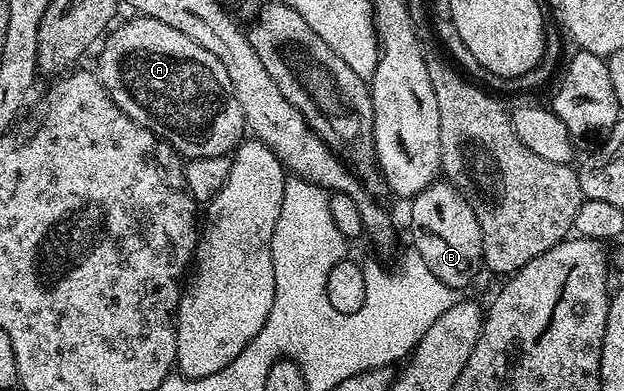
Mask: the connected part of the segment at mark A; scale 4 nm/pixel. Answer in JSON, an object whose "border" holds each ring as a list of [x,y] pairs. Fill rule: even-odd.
{"border":[[[131,18],[124,27],[116,26],[98,48],[100,85],[137,125],[171,143],[187,159],[231,155],[244,138],[245,124],[225,65],[165,21]]]}

